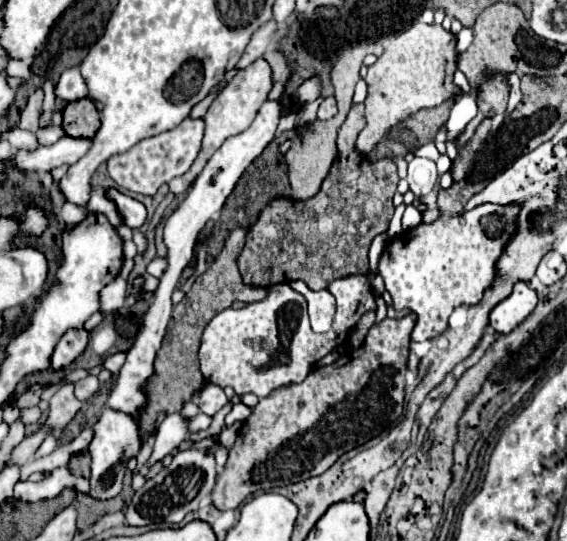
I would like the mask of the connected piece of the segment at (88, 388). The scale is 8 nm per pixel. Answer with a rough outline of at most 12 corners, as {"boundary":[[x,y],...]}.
{"boundary":[[97,377],[75,383],[75,397],[89,399],[99,389]]}

